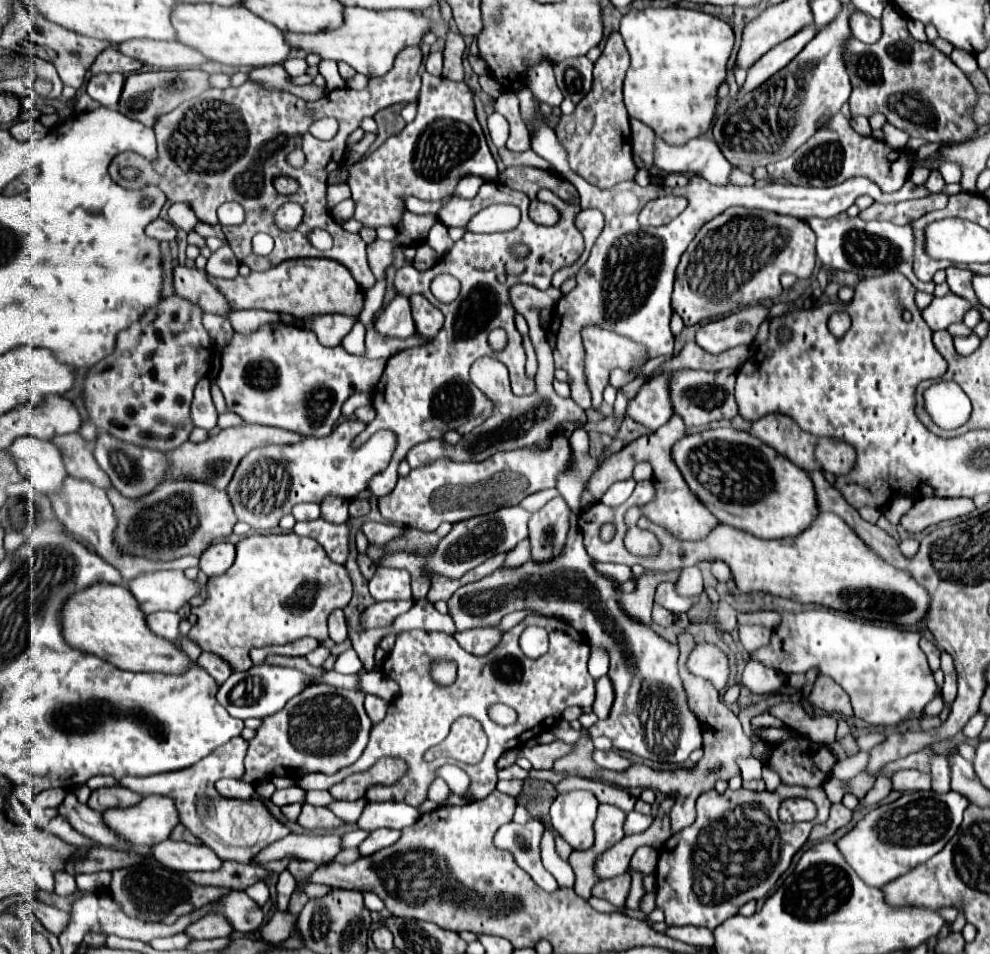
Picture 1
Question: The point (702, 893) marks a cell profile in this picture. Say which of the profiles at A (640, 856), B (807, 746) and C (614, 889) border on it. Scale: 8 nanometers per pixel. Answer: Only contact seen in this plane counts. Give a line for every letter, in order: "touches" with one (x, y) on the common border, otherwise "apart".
A: touches (657, 859)
B: touches (800, 785)
C: apart

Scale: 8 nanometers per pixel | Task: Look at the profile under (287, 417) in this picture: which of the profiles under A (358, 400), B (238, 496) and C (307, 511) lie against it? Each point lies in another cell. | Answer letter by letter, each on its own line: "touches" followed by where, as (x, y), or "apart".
A: touches (349, 397)
B: touches (320, 436)
C: apart

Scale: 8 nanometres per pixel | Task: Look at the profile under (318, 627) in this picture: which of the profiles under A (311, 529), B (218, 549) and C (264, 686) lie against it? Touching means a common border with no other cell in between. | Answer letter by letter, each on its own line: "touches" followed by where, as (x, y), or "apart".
A: touches (319, 545)
B: touches (224, 571)
C: touches (243, 671)

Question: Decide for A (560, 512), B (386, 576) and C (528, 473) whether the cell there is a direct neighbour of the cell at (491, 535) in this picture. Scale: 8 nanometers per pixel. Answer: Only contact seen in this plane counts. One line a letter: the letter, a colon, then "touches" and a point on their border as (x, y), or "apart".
A: touches (528, 525)
B: touches (402, 569)
C: touches (485, 514)

